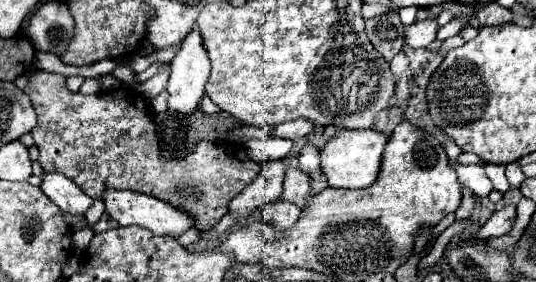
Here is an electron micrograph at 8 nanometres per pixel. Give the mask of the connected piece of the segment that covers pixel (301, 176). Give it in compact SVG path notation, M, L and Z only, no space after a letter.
M291 164L287 168L287 174L285 174L281 198L291 200L295 204L301 204L301 208L303 208L303 206L307 206L307 196L311 190L309 184L311 184L311 178L307 176L307 172L299 170L297 164Z

